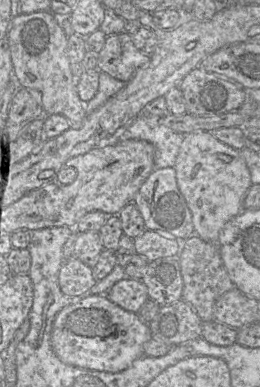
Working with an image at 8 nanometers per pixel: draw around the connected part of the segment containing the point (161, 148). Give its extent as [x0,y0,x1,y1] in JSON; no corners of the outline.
[98,114,185,169]

